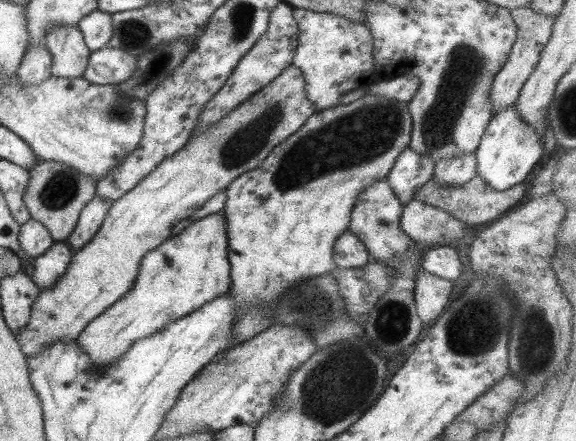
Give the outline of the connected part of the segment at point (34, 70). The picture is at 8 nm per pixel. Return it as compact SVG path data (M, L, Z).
M42 45L28 47L16 69L20 86L34 86L50 77L52 59L48 49Z

